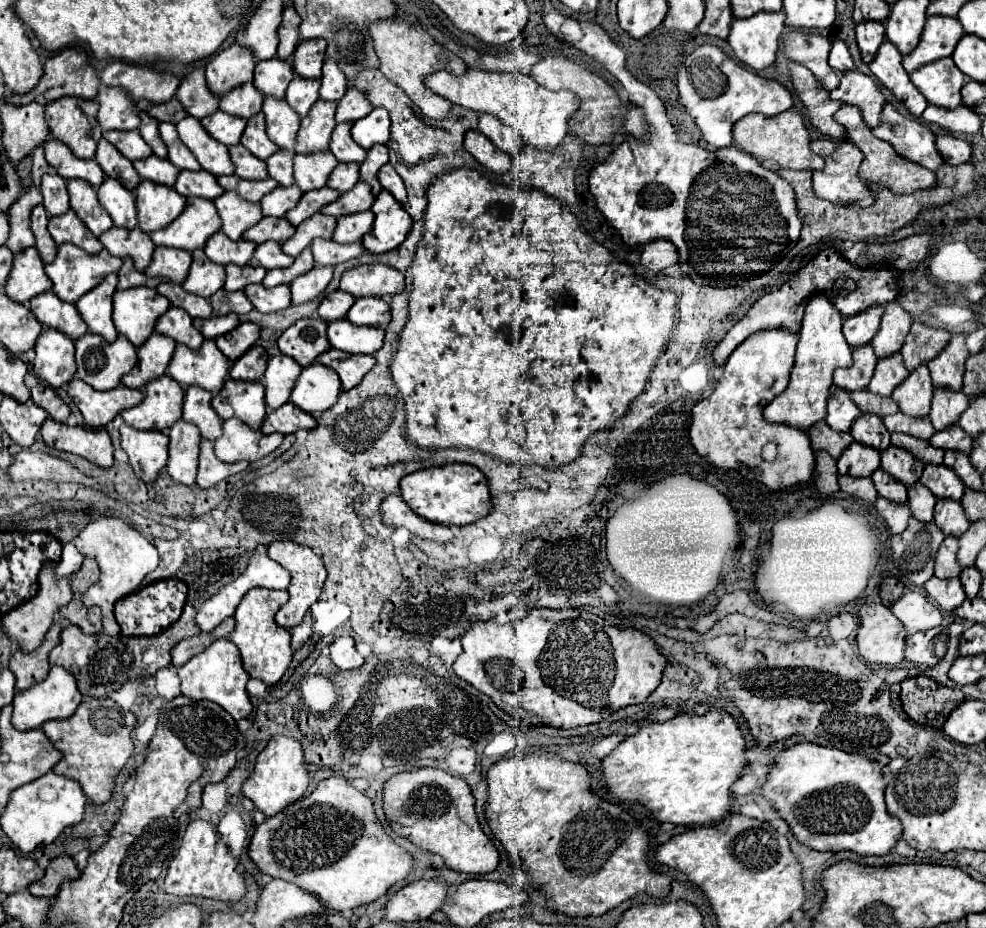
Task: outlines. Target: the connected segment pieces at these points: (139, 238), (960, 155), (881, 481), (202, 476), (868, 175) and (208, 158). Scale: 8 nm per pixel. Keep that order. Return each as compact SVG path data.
M112 226L98 240L104 244L106 250L112 252L112 256L118 256L118 258L130 256L138 270L144 270L150 264L152 252L156 248L150 236L144 234L140 228L128 230L128 228Z
M944 134L944 136L936 136L936 148L940 152L940 156L944 158L946 164L952 164L952 166L958 166L958 164L964 164L970 160L970 144L962 138L956 138L956 136L950 136L950 134Z
M880 468L870 476L872 482L874 482L874 488L878 492L878 496L886 498L886 500L892 500L896 504L904 504L906 502L906 486L904 484L898 484L890 474L882 472Z
M202 440L200 444L200 464L198 464L198 478L196 484L200 488L210 488L218 482L222 482L224 478L238 474L242 470L248 468L248 462L234 462L234 464L226 464L222 460L216 458L214 454L214 442L210 440Z
M844 104L836 114L834 120L840 122L846 130L846 140L856 144L862 152L864 152L864 160L858 168L858 176L864 182L874 182L880 186L886 186L888 190L892 190L894 194L906 194L906 192L914 192L918 188L930 188L936 184L936 174L928 168L918 168L916 164L906 164L906 160L902 160L886 142L878 140L876 136L872 136L870 128L866 124L862 124L862 116L858 112L858 108Z
M194 116L184 118L182 122L176 124L178 128L178 136L180 140L188 146L188 150L196 156L196 160L200 162L200 166L204 170L208 170L214 176L220 174L232 174L234 172L234 164L230 160L228 148L214 140L200 124L200 120L196 120Z

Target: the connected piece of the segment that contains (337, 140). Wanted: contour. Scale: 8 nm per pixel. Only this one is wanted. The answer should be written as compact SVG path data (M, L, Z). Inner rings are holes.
M342 122L334 128L330 140L330 152L336 156L338 162L362 162L366 158L366 150L360 148L350 136L350 122Z

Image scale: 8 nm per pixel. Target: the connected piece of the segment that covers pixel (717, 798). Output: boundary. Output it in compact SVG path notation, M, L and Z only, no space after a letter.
M710 710L708 714L704 716L676 716L664 724L648 724L648 726L642 726L638 730L638 734L634 736L626 736L600 764L600 772L602 772L602 784L604 788L608 790L608 794L612 794L616 800L620 802L634 802L634 804L640 804L648 810L650 818L656 820L656 822L670 822L670 824L676 824L676 826L710 826L710 824L716 824L718 820L722 820L722 816L728 814L730 810L730 804L732 804L732 792L730 792L730 786L740 778L744 766L746 766L746 760L744 760L744 750L746 750L746 740L736 724L736 720L732 720L730 714L726 714L724 710Z

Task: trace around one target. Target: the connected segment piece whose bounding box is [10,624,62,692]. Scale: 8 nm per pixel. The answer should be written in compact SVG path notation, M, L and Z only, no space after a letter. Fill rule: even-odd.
M52 624L52 628L48 630L44 642L40 644L40 648L36 648L30 654L22 654L16 652L10 658L10 670L16 676L16 690L28 690L30 686L42 682L48 676L50 664L48 664L48 652L58 644L60 640L60 626Z

